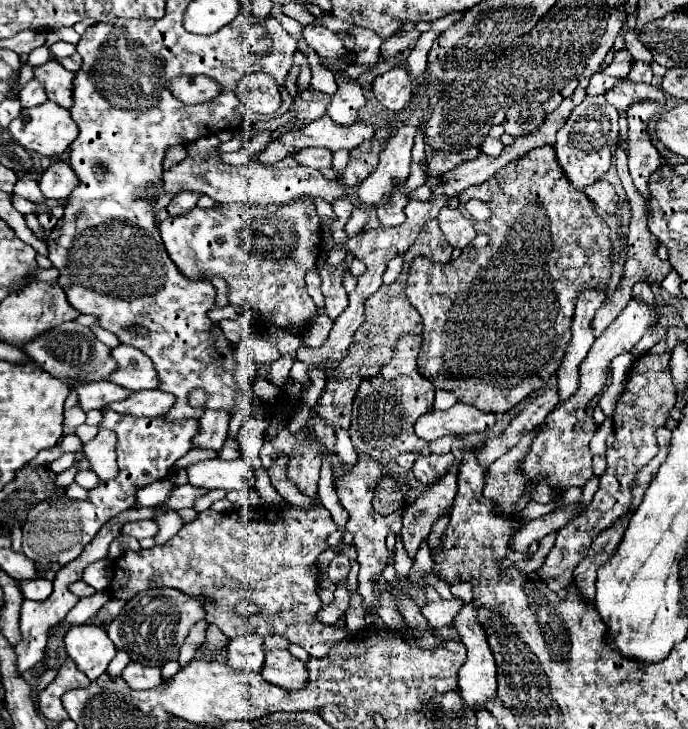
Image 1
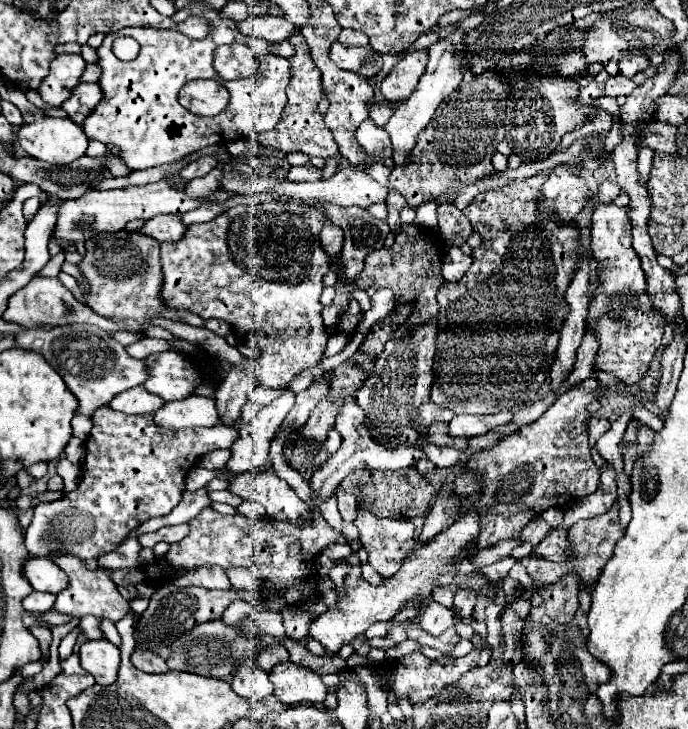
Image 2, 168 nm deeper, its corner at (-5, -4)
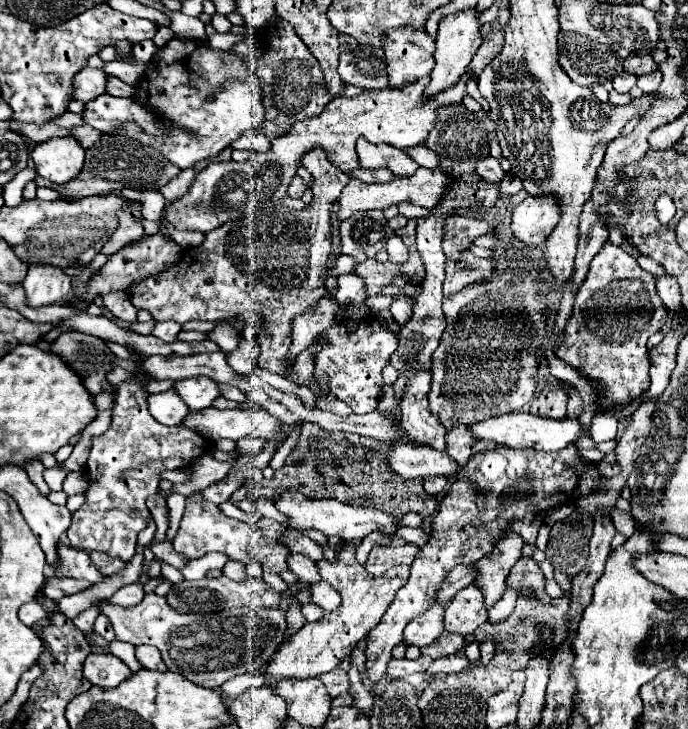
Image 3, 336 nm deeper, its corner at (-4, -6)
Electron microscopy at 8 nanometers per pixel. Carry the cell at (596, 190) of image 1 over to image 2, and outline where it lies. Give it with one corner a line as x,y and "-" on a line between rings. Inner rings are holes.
612,202
598,204
594,208
594,214
592,214
592,252
594,252
594,258
600,260
600,268
598,268
600,286
596,290
596,298
590,304
586,328
596,332
596,336
600,338
596,368
614,374
616,378
620,378
626,384
638,384
650,366
656,348
660,346
666,318
660,310
654,312
654,306
652,306
650,298
646,296
646,280
644,280
644,272
640,268
640,258
632,250
632,232
630,230
632,230
632,226
630,226
630,218
628,218
628,208
616,206

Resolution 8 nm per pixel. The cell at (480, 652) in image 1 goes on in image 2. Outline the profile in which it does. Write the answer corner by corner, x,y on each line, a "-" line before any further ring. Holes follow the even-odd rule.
500,582
496,584
496,598
478,596
476,608
472,612
472,620
474,622
484,622
486,628
488,628
488,634
486,634
486,646
482,644
482,638
478,634
474,634
472,644
474,644
476,650
482,650
482,648
494,650
494,648
500,646
500,642
502,642
502,620
500,620
500,614
502,614
504,604
506,604
506,600
504,600
504,592
502,592

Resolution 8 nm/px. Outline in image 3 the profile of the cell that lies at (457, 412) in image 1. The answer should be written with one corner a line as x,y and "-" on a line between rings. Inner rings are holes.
503,414
501,418
489,418
477,426
469,428
473,436
483,438
483,440
495,440
501,446
509,448
531,448
531,450
541,450
541,452
559,452
567,448
569,444
575,444
583,434
589,436
589,430
583,430
579,424
579,418
563,418
563,420
553,420
553,418
541,418
533,414

